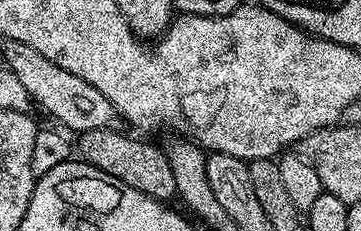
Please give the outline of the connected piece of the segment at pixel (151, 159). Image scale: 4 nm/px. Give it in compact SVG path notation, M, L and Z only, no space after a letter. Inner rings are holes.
M115 128L86 130L78 136L78 156L85 164L126 182L126 186L134 186L134 190L147 196L153 196L155 200L168 202L171 201L171 197L177 195L174 170L170 168L170 162L159 143L157 145L143 144L142 141L127 136L124 130Z

